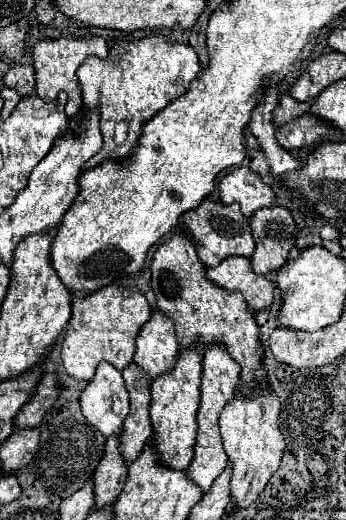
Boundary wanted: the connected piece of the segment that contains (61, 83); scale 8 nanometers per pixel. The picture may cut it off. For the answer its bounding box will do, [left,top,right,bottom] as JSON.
[34,37,108,119]

